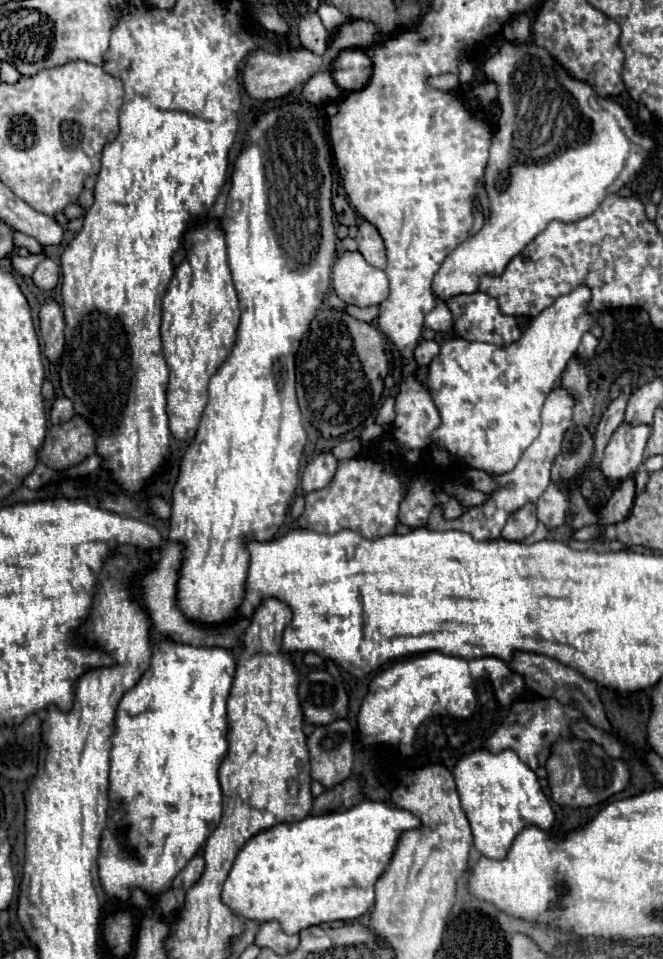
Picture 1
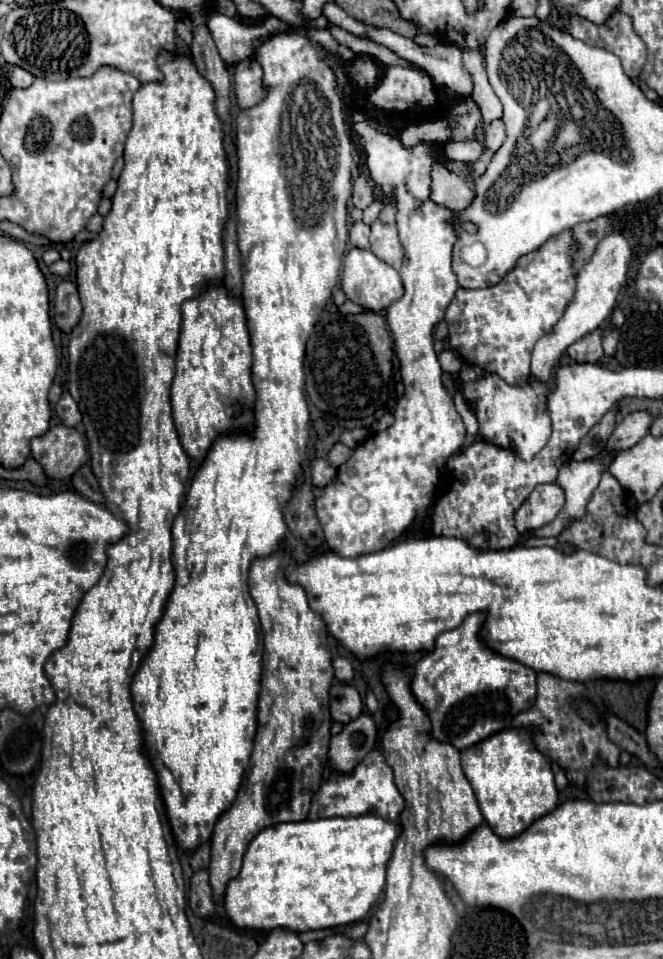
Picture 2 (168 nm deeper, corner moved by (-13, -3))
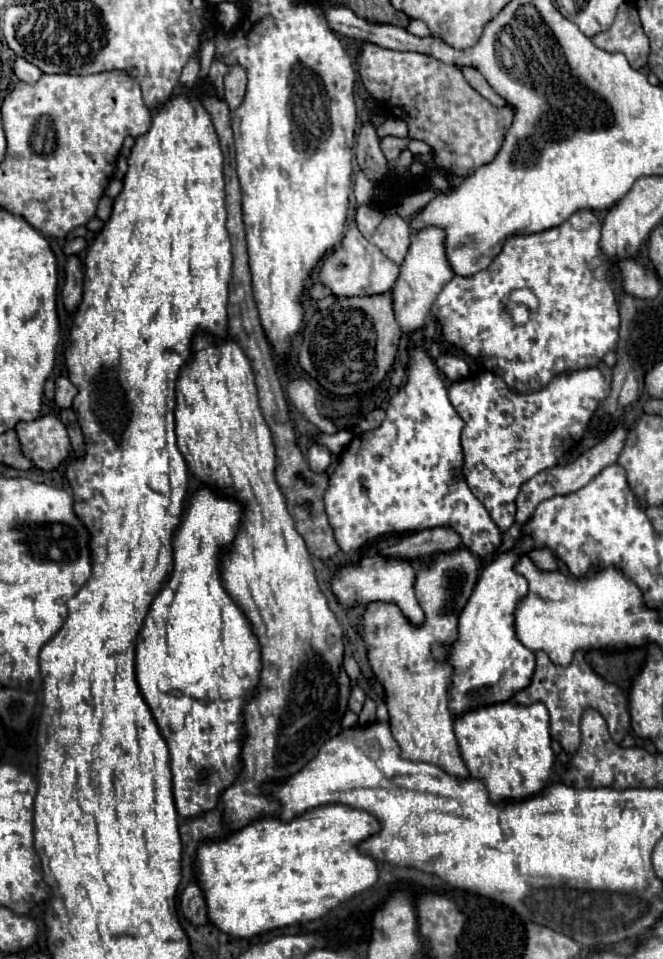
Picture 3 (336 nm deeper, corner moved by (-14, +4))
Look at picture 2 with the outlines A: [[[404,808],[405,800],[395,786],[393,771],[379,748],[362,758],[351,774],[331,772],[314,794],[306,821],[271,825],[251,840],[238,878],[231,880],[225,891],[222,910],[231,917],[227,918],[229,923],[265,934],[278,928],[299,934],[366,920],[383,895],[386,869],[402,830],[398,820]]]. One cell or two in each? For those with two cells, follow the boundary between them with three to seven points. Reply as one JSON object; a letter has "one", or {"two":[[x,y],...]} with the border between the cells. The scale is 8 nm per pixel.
{"A":{"two":[[308,819],[373,813],[397,822]]}}

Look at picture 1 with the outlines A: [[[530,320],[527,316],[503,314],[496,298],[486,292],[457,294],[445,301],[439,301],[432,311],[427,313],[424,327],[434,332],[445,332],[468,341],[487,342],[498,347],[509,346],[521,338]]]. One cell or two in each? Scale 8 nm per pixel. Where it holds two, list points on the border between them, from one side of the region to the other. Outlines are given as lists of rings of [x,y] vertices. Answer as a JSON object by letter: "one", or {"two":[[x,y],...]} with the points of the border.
{"A":{"two":[[445,301],[444,304],[452,316],[452,326],[450,328],[452,333]]}}

